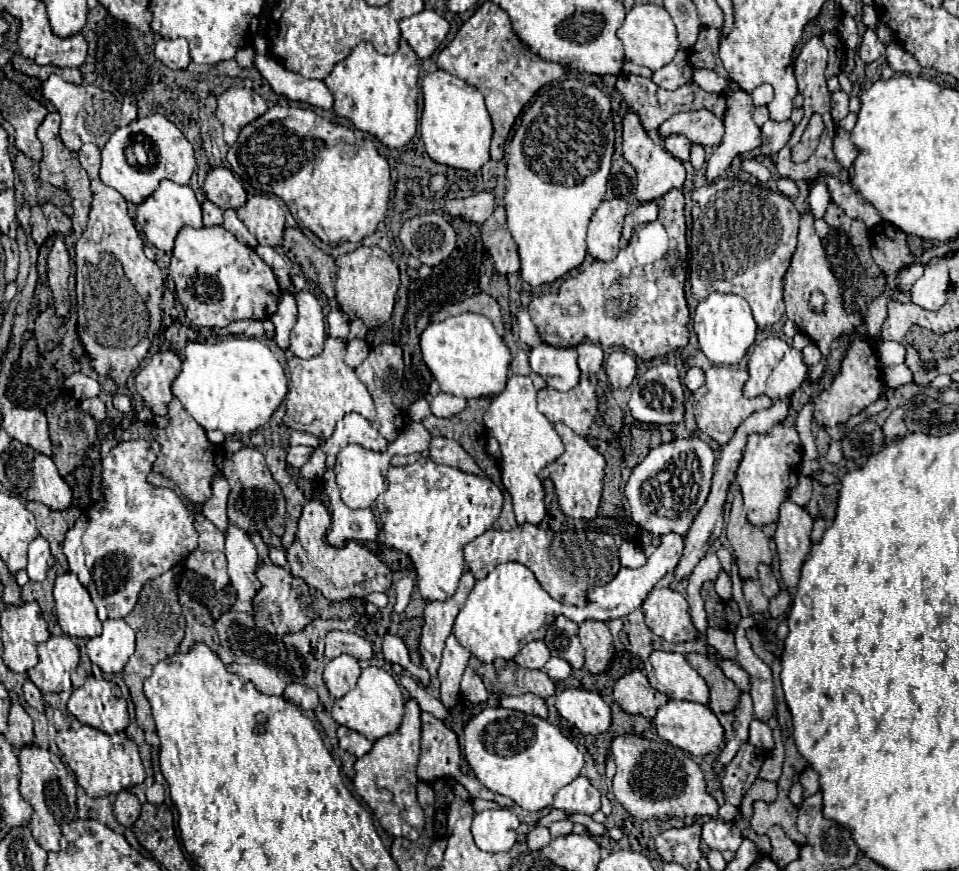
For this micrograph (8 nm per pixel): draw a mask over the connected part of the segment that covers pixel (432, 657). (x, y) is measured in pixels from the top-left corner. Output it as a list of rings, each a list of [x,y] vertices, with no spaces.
[[[467,570],[459,582],[457,592],[451,598],[443,600],[443,602],[429,602],[425,608],[425,626],[423,626],[423,634],[421,634],[419,652],[423,658],[423,666],[431,672],[431,678],[437,676],[445,640],[451,634],[457,612],[465,604],[473,586],[475,586],[475,578],[473,578],[471,570]]]

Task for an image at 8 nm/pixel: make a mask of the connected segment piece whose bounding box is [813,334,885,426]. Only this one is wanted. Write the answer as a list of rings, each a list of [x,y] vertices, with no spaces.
[[[857,334],[857,336],[853,336],[851,348],[849,348],[847,356],[843,358],[839,376],[833,380],[829,390],[823,390],[813,400],[815,402],[813,418],[819,424],[825,424],[825,426],[835,426],[839,422],[847,422],[851,416],[859,414],[863,408],[873,404],[883,392],[885,392],[885,388],[883,388],[883,380],[881,380],[881,370],[879,370],[875,346],[869,340],[865,340],[863,336]]]

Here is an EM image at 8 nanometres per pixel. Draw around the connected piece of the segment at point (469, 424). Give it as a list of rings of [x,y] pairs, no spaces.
[[[488,398],[469,400],[469,406],[467,406],[463,412],[459,412],[457,416],[453,416],[453,418],[427,416],[427,418],[423,418],[423,420],[421,420],[421,424],[423,424],[429,432],[431,432],[431,436],[443,436],[443,438],[451,438],[451,440],[459,442],[459,444],[465,448],[465,452],[467,452],[467,454],[471,454],[471,458],[479,464],[479,468],[483,468],[485,476],[487,476],[493,484],[497,484],[497,486],[503,490],[503,494],[505,494],[505,488],[503,488],[503,482],[501,482],[501,474],[499,474],[497,460],[493,460],[493,458],[487,454],[487,450],[485,450],[487,438],[485,438],[485,432],[481,430],[481,428],[483,428],[483,414],[485,414],[485,410],[488,409],[489,404],[490,399]]]

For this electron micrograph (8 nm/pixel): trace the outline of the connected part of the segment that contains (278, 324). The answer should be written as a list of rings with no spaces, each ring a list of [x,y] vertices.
[[[287,290],[283,292],[279,308],[271,316],[271,320],[275,324],[275,344],[279,348],[287,350],[289,348],[289,332],[293,330],[295,320],[297,320],[297,304],[295,304],[295,298],[291,292],[287,292]]]

